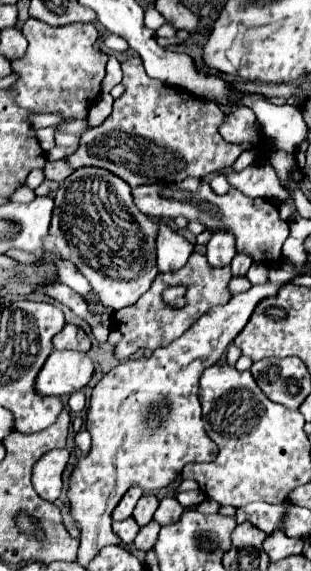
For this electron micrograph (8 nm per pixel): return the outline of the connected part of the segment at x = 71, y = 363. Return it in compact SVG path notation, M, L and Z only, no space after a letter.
M52 351L52 355L46 359L42 371L36 379L36 391L42 395L68 395L74 391L80 391L92 377L92 361L86 353L80 351Z

